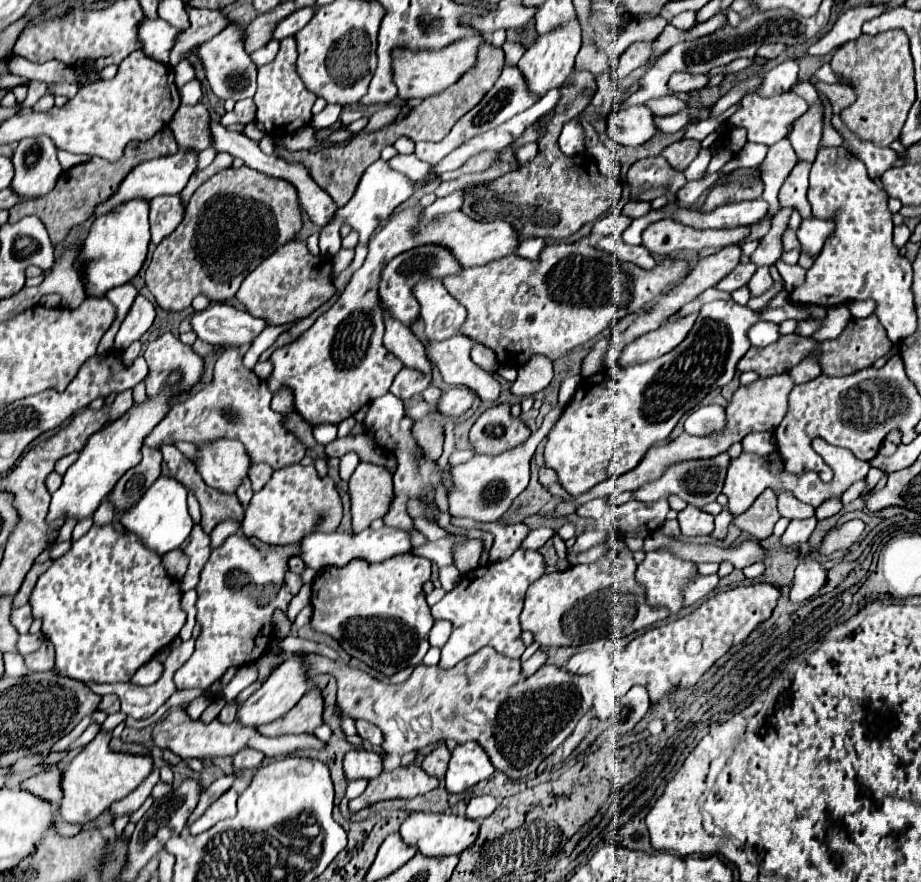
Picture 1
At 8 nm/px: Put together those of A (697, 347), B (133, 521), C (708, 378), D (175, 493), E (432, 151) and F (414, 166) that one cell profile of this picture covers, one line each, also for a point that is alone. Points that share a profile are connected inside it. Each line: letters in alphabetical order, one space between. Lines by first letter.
A C
B D
E
F

